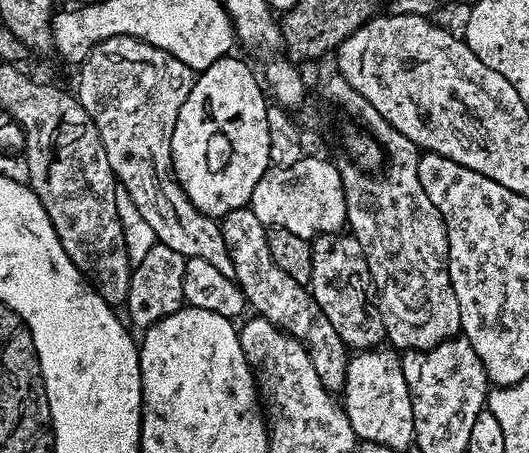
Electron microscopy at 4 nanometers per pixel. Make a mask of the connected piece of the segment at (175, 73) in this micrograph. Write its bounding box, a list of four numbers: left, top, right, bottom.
[74,34,236,279]

